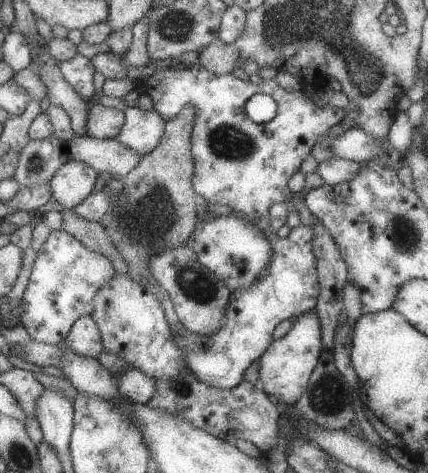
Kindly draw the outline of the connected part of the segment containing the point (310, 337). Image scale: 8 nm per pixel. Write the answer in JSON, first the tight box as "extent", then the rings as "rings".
{"extent":[256,311,321,404],"rings":[[[308,311],[292,321],[292,328],[278,340],[273,340],[259,356],[259,375],[256,386],[266,396],[276,397],[279,403],[294,404],[302,394],[314,365],[321,353],[321,326],[316,311]]]}

